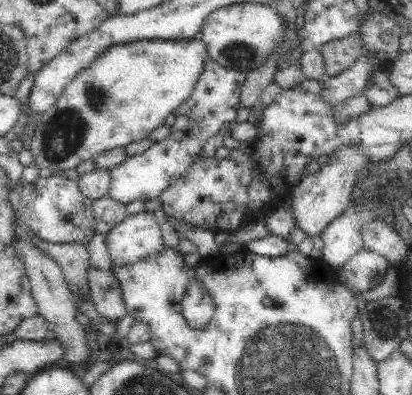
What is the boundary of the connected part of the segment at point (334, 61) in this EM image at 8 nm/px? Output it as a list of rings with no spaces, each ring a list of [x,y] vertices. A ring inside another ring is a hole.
[[[358,32],[323,44],[321,55],[325,64],[326,76],[339,75],[356,63],[356,59],[363,53],[363,39]]]

